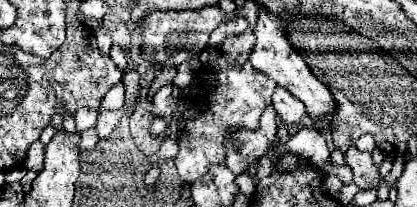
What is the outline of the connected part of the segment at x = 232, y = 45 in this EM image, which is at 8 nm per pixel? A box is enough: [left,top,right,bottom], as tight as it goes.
[223,30,255,62]

